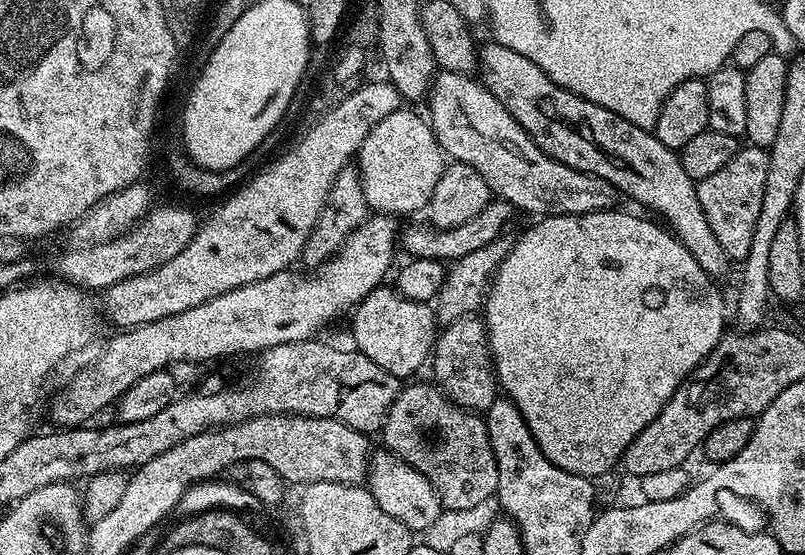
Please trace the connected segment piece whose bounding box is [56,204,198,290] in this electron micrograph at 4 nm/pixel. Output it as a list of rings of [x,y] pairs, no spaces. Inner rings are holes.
[[[168,204],[165,208],[153,207],[143,220],[136,221],[123,235],[101,244],[66,249],[56,260],[56,268],[60,271],[59,279],[74,284],[81,290],[109,288],[114,286],[114,282],[146,274],[170,262],[174,254],[182,254],[184,247],[194,238],[197,227],[198,219],[188,208],[179,208],[176,204]]]

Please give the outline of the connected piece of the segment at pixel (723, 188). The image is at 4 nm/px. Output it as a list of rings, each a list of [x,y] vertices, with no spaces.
[[[755,146],[741,147],[739,152],[717,170],[710,178],[702,178],[696,185],[698,202],[714,238],[722,250],[726,250],[729,261],[742,262],[750,254],[754,239],[754,226],[758,226],[758,213],[762,210],[762,190],[766,190],[766,170],[768,169],[768,152]]]

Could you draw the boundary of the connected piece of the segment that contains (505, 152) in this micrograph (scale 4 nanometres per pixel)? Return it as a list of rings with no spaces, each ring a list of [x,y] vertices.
[[[437,71],[426,97],[427,104],[432,133],[436,135],[445,157],[457,164],[474,166],[474,170],[478,170],[478,174],[486,178],[486,186],[493,197],[506,201],[513,209],[520,211],[521,208],[522,211],[529,212],[532,218],[543,218],[585,216],[591,212],[607,212],[617,207],[618,193],[613,184],[606,182],[606,178],[598,178],[589,172],[579,172],[562,162],[550,159],[530,138],[530,134],[526,134],[526,130],[522,130],[522,126],[518,126],[518,122],[510,118],[510,110],[506,110],[506,106],[502,106],[502,102],[498,102],[498,98],[490,94],[490,90],[486,90],[479,79],[468,74]]]

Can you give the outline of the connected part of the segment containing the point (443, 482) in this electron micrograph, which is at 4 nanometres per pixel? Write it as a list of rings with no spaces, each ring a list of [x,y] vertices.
[[[408,382],[401,387],[400,393],[394,398],[394,402],[390,406],[388,416],[383,422],[382,433],[384,432],[383,447],[387,451],[392,452],[398,458],[402,458],[410,466],[414,466],[414,470],[418,470],[418,474],[422,474],[430,482],[430,486],[434,486],[434,490],[438,494],[441,505],[445,509],[448,508],[452,512],[468,512],[471,508],[476,508],[479,504],[484,504],[489,499],[490,501],[495,497],[496,487],[498,486],[498,466],[494,458],[494,450],[490,450],[490,438],[486,434],[486,426],[484,425],[483,415],[469,412],[467,408],[460,408],[458,405],[453,404],[444,394],[443,388],[432,384],[412,384],[416,382]]]

